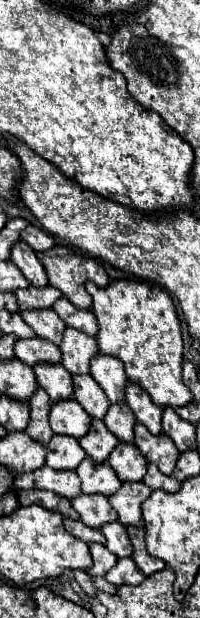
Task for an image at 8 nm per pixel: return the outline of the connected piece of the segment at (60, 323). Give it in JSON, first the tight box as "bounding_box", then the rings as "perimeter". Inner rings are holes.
{"bounding_box":[20,308,66,344],"perimeter":[[[46,308],[46,310],[20,310],[20,316],[26,320],[26,324],[30,324],[36,332],[36,336],[50,340],[54,344],[62,342],[62,332],[66,328],[64,320],[60,320],[60,316],[56,316],[54,308]]]}

